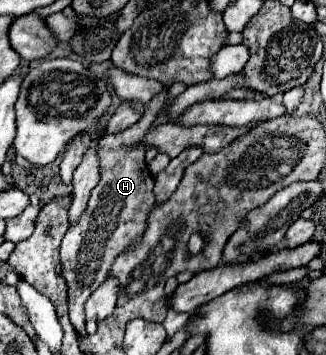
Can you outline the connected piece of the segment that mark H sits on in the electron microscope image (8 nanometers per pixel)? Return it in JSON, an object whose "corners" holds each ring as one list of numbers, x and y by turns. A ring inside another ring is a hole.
{"corners":[[167,92,155,96,145,114,137,124,125,132,107,134,99,140,99,158,101,158,101,182,93,188,85,212,79,216,77,224,71,224,61,242,61,266,63,276,69,286,69,318,75,326,79,338,87,336,85,330,85,312,83,304,91,292,109,276,113,260,129,250,133,244,141,242,147,228,147,216,155,206,153,196,153,176,145,162,143,136,147,134,153,118,163,106]]}

